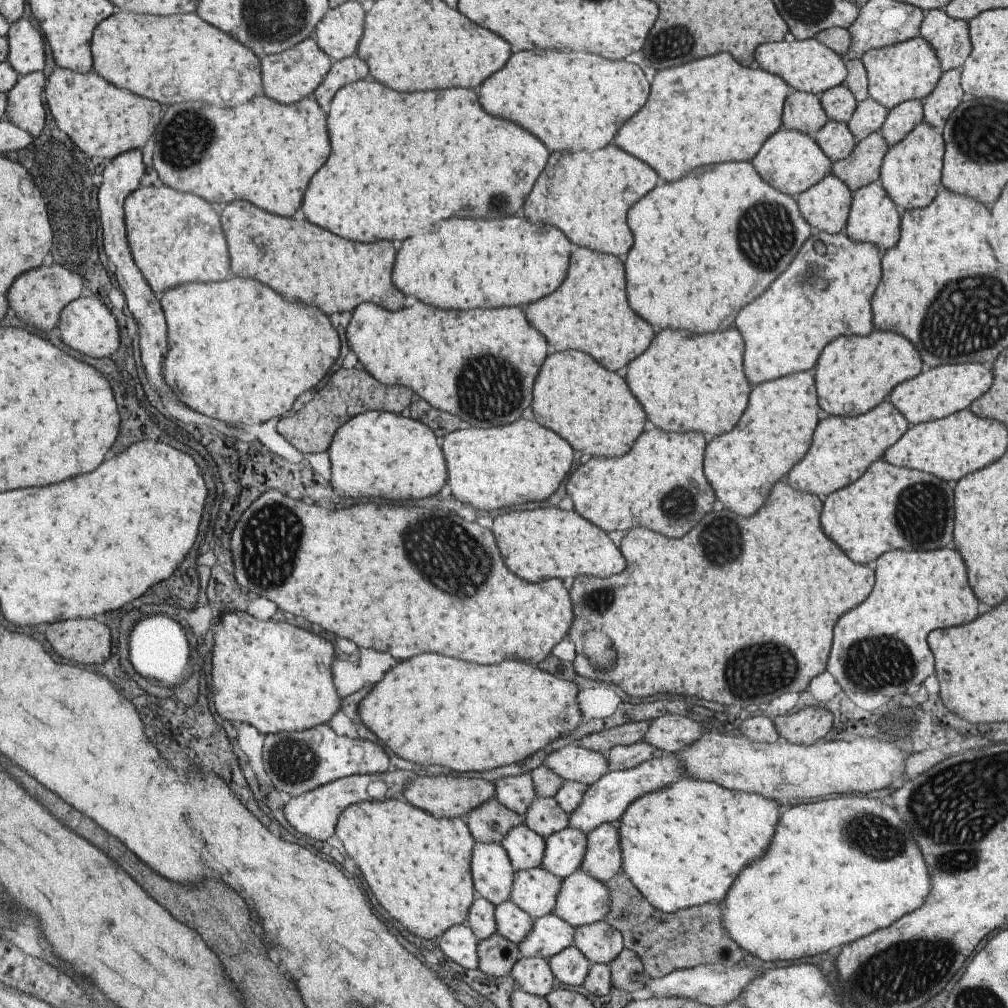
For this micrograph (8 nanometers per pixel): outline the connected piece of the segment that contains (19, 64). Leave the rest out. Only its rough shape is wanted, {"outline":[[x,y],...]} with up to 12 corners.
{"outline":[[32,21],[9,28],[8,64],[18,76],[44,70],[44,38]]}

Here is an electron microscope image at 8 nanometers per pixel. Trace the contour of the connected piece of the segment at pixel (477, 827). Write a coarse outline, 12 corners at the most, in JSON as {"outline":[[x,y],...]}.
{"outline":[[490,798],[465,820],[475,841],[502,844],[525,817]]}

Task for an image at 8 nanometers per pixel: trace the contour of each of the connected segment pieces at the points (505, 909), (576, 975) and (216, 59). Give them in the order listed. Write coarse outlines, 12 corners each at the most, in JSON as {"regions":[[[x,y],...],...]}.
{"regions":[[[513,901],[495,907],[497,932],[520,944],[534,918]],[[574,945],[548,961],[556,982],[580,986],[592,965]],[[116,10],[98,76],[168,106],[263,94],[256,54],[196,13]]]}

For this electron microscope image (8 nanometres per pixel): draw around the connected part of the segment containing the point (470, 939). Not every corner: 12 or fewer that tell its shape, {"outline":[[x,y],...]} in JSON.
{"outline":[[450,927],[437,944],[462,968],[479,968],[477,935]]}

